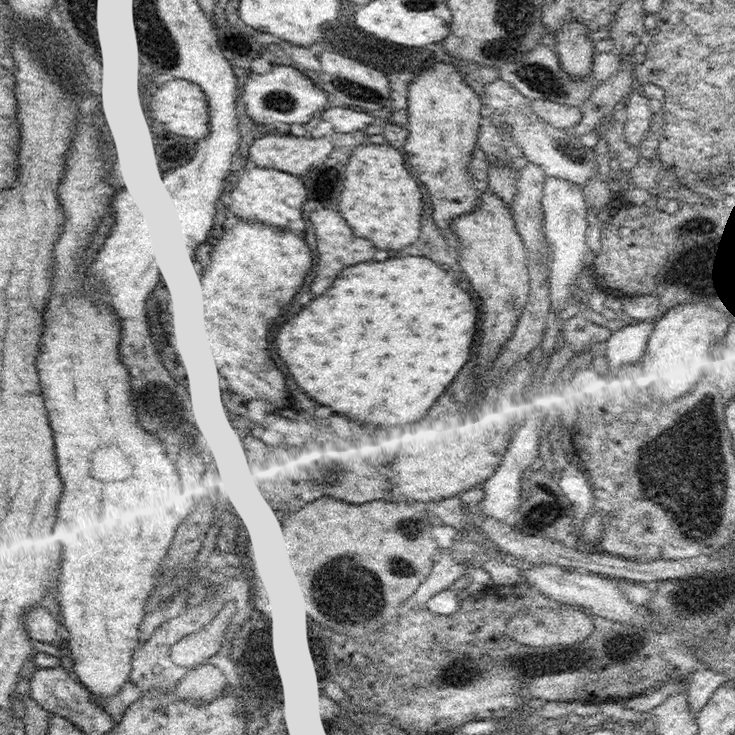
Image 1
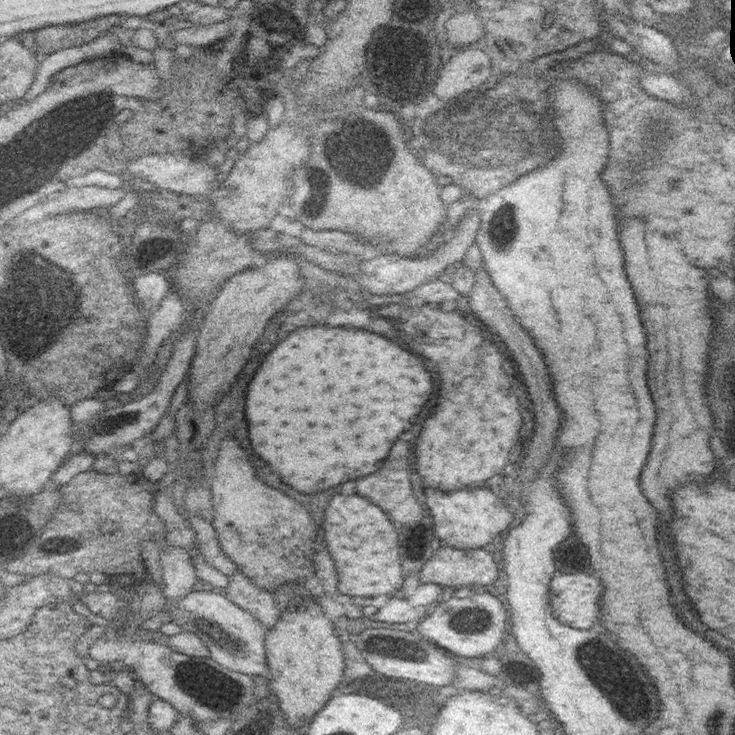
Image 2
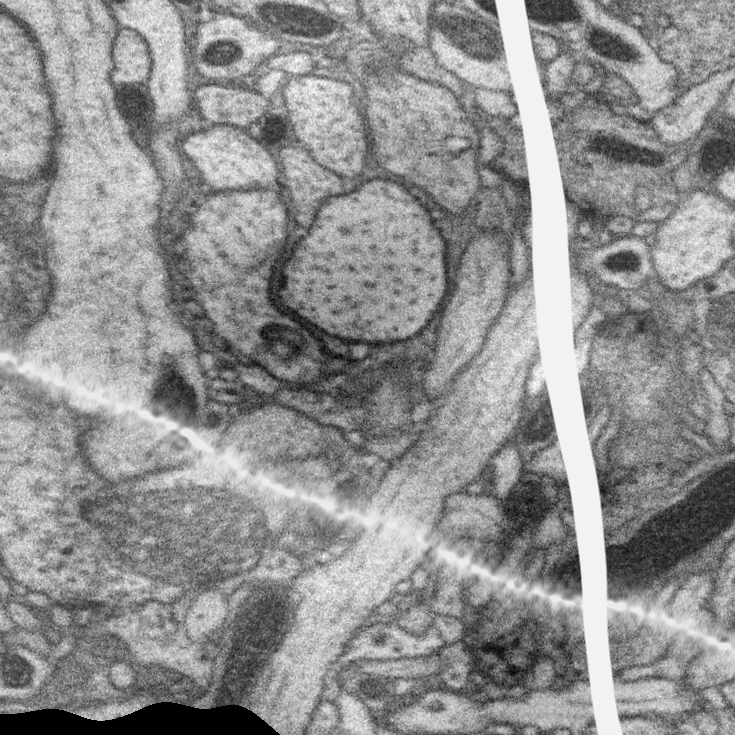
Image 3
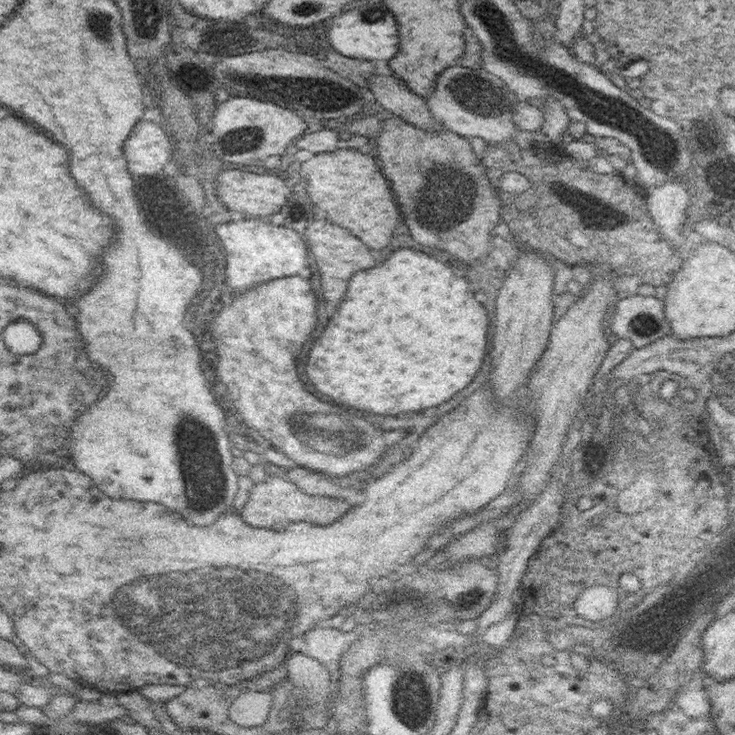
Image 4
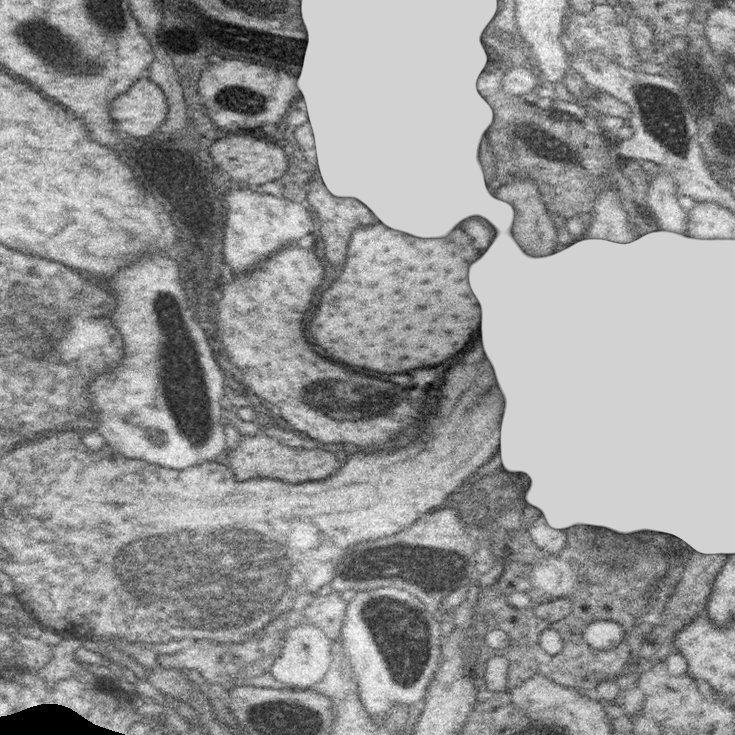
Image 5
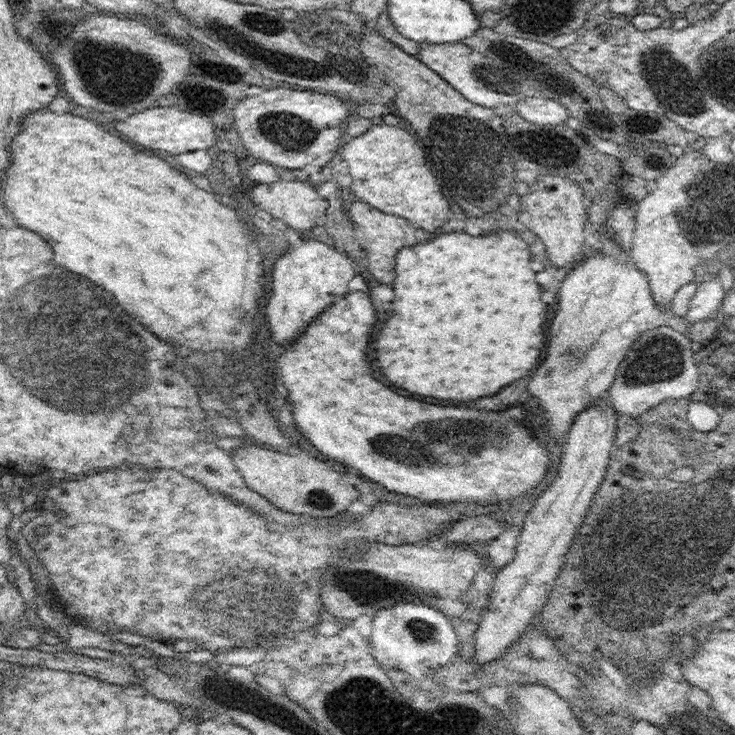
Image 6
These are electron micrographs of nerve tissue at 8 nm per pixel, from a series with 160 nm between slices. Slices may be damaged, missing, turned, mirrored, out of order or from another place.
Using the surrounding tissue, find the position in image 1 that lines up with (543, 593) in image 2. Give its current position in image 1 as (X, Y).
(208, 122)

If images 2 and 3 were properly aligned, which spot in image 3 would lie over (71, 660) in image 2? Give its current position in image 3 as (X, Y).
(656, 38)

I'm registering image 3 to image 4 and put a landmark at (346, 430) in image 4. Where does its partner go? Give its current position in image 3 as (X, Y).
(327, 352)

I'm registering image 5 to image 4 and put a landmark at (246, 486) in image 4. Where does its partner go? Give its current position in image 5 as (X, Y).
(237, 445)

